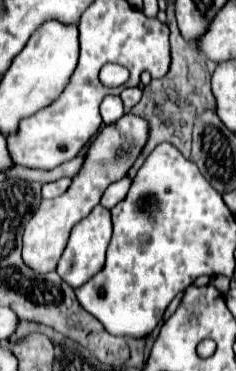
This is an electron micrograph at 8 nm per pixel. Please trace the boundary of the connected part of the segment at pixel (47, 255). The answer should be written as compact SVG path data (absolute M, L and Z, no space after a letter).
M125 114L121 120L117 120L111 126L103 126L99 136L89 144L87 160L81 168L81 172L73 178L73 184L69 190L53 200L43 200L39 210L33 214L33 218L25 226L23 234L23 262L37 274L47 274L57 268L57 262L67 246L71 228L81 222L101 200L103 190L111 184L121 180L135 158L139 156L143 144L147 140L147 122L139 116Z

